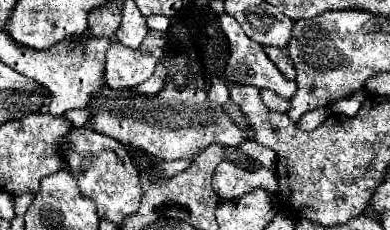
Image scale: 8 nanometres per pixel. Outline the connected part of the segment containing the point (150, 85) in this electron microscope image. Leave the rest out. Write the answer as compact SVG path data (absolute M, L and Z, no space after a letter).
M157 64L153 76L151 76L149 80L145 80L143 84L131 88L131 90L135 90L135 92L141 94L141 96L155 96L155 94L159 94L159 90L163 90L165 76L167 76L167 68L165 68L163 64Z

